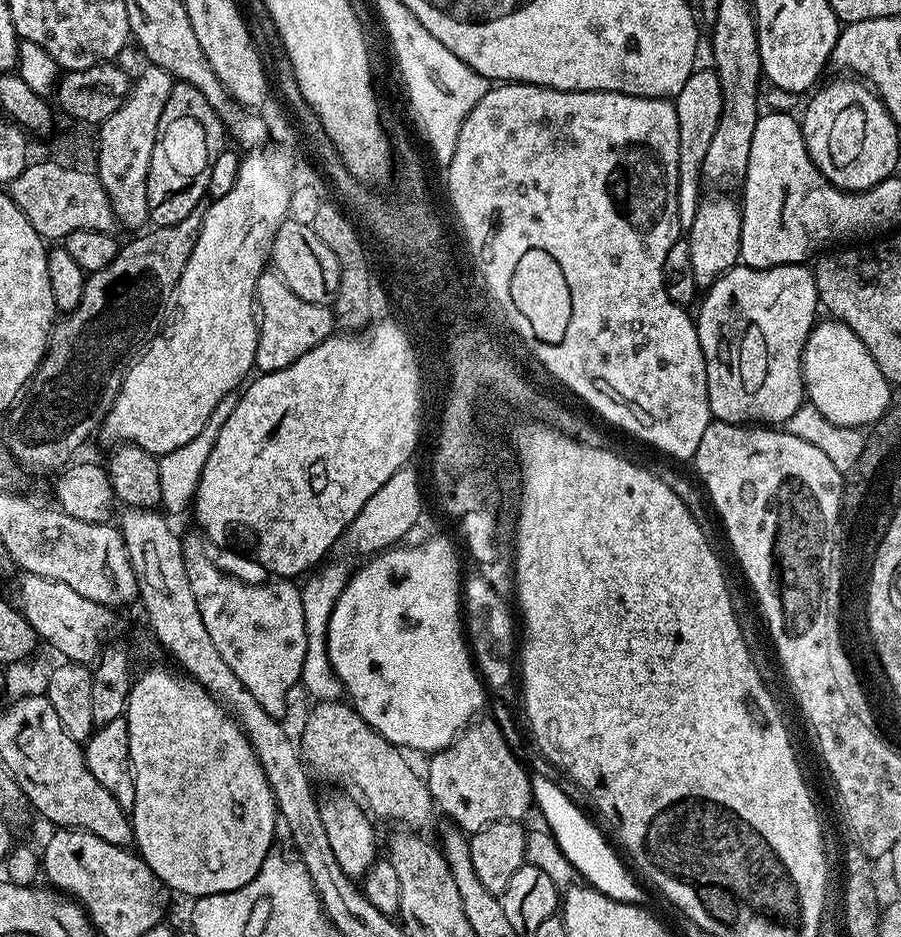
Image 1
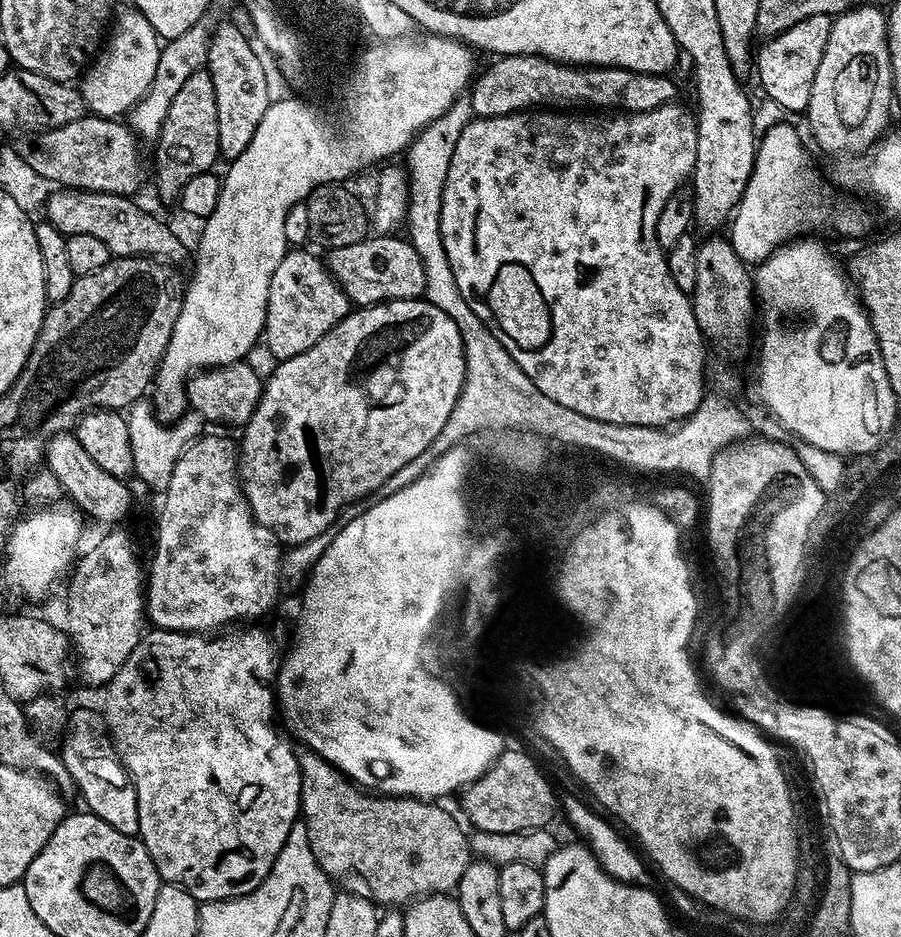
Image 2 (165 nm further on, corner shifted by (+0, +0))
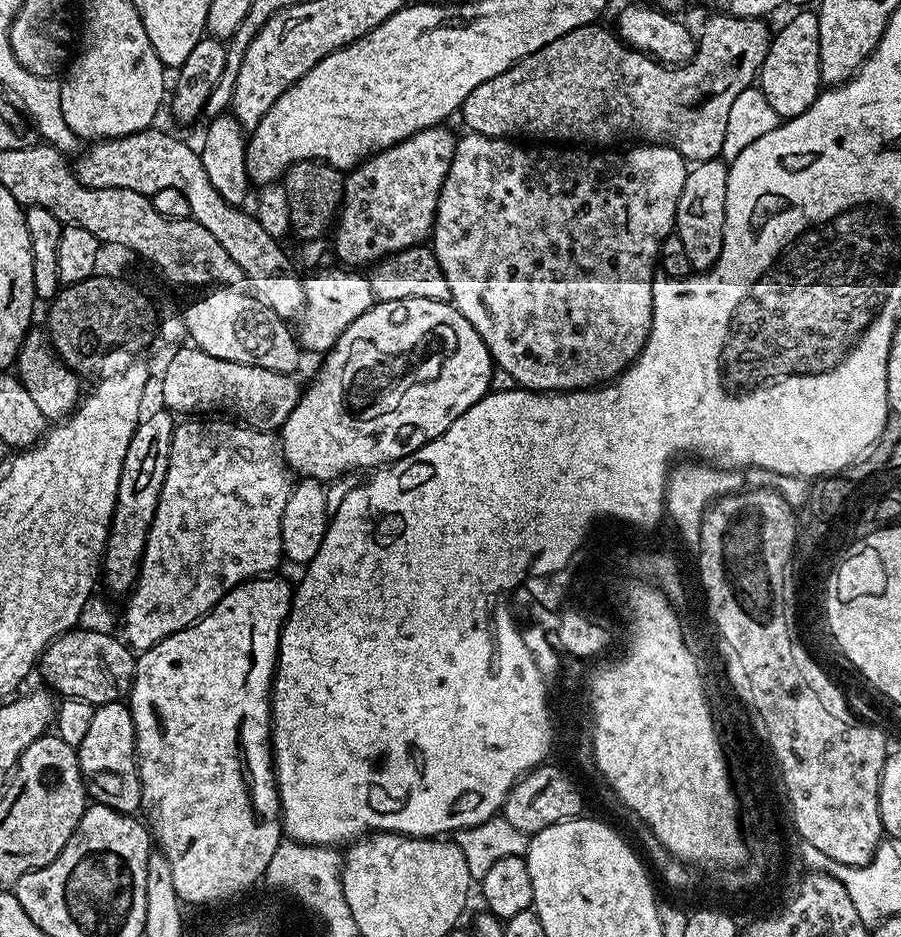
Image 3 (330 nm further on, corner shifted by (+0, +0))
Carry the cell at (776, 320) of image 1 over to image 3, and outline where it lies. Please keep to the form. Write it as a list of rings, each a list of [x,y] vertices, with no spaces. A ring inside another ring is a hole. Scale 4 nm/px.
[[[717,158],[693,163],[686,174],[686,182],[682,182],[682,194],[676,207],[674,234],[682,238],[682,246],[690,257],[693,269],[711,268],[716,263],[718,254],[722,252],[727,177],[728,164]]]

